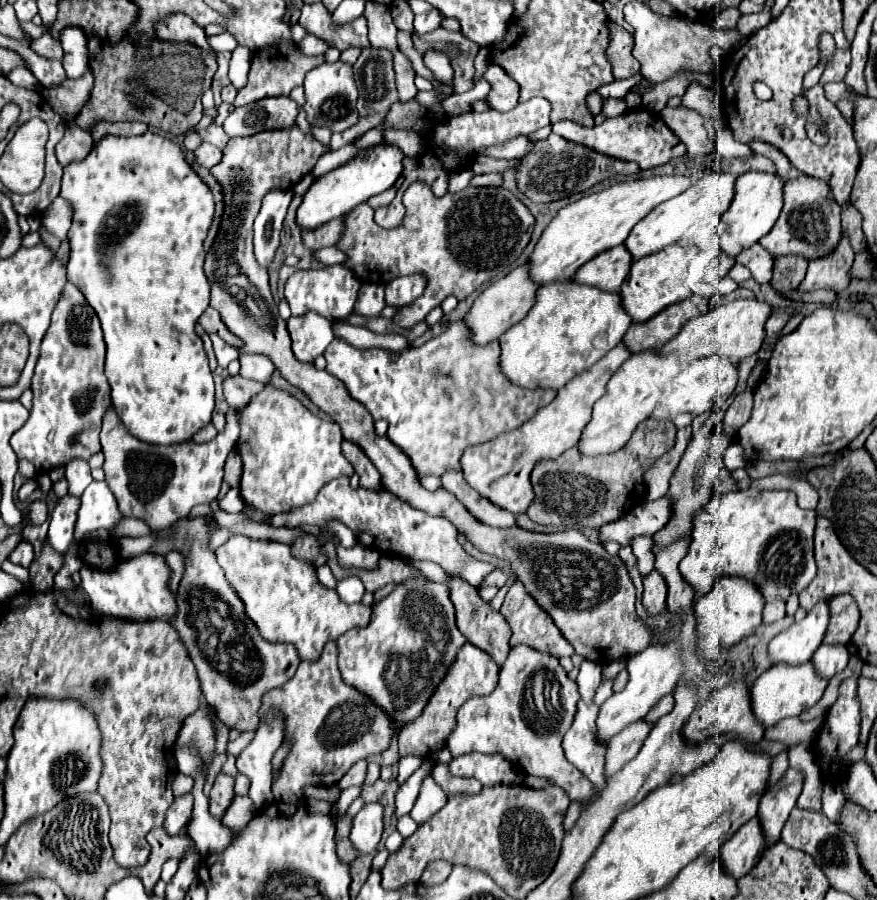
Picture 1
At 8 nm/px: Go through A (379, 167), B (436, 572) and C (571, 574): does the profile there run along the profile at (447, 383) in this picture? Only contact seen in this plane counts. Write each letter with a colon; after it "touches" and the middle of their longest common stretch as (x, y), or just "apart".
A: apart
B: apart
C: touches (351, 395)

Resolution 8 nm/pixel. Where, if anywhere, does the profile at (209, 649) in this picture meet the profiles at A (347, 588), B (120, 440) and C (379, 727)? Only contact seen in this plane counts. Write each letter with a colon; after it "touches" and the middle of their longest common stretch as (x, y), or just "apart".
A: apart
B: touches (172, 525)
C: touches (275, 688)

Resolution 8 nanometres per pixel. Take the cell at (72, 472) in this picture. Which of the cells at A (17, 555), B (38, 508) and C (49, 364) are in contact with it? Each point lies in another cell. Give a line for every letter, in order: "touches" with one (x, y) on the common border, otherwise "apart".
A: apart
B: apart
C: touches (76, 459)

